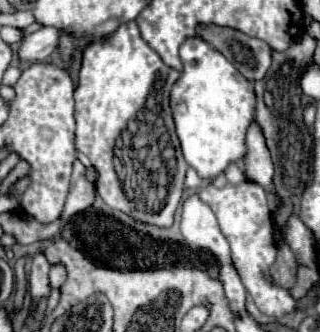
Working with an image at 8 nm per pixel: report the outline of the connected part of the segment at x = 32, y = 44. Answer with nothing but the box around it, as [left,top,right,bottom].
[19,27,57,61]

